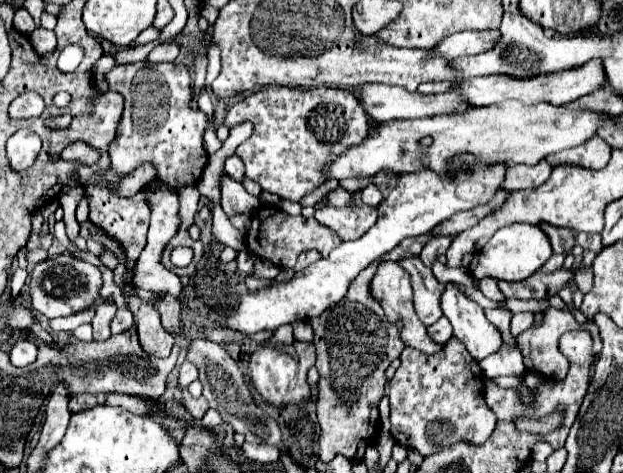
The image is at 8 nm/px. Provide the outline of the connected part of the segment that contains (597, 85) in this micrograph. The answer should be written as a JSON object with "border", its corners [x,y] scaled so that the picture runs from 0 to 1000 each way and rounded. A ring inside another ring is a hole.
{"border":[[[950,125],[937,137],[928,137],[928,146],[902,146],[899,154],[876,154],[870,163],[809,163],[809,159],[783,159],[783,163],[761,163],[754,171],[742,171],[738,197],[745,209],[761,222],[761,226],[777,226],[790,218],[803,218],[809,209],[831,209],[838,218],[867,218],[867,214],[883,214],[883,218],[918,218],[931,209],[934,201],[944,201],[950,192],[963,192],[973,184],[973,154],[970,137],[963,125]]]}

